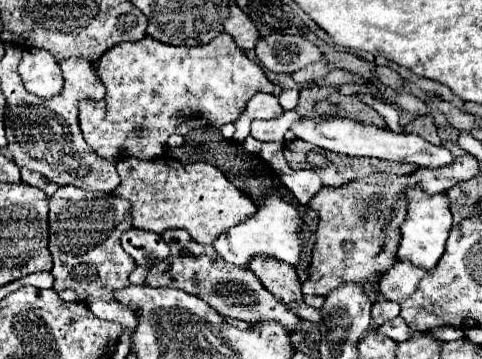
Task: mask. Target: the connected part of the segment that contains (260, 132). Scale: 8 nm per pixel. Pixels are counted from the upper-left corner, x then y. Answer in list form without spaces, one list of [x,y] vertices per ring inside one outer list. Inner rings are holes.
[[[284,111],[278,119],[270,121],[256,121],[252,123],[252,137],[258,141],[278,141],[284,139],[284,133],[292,127],[292,123],[299,119],[296,111]]]

